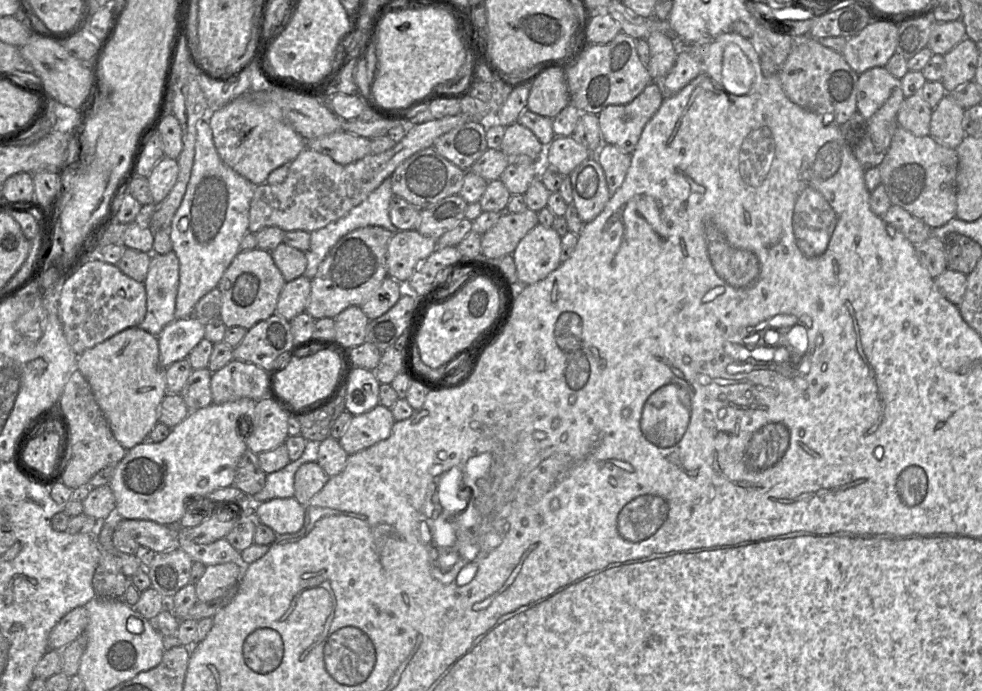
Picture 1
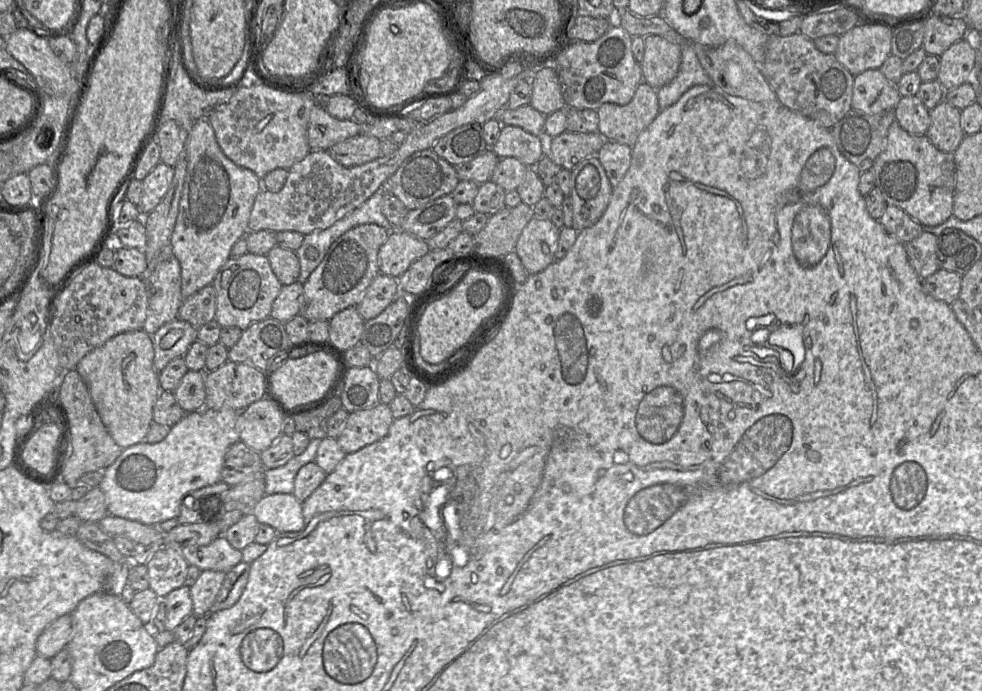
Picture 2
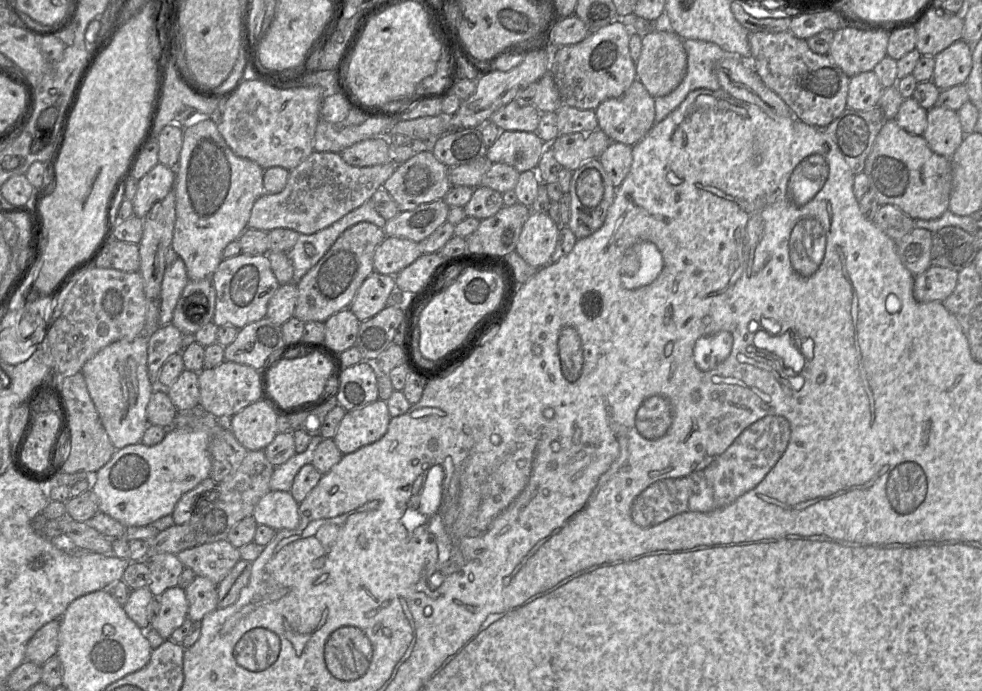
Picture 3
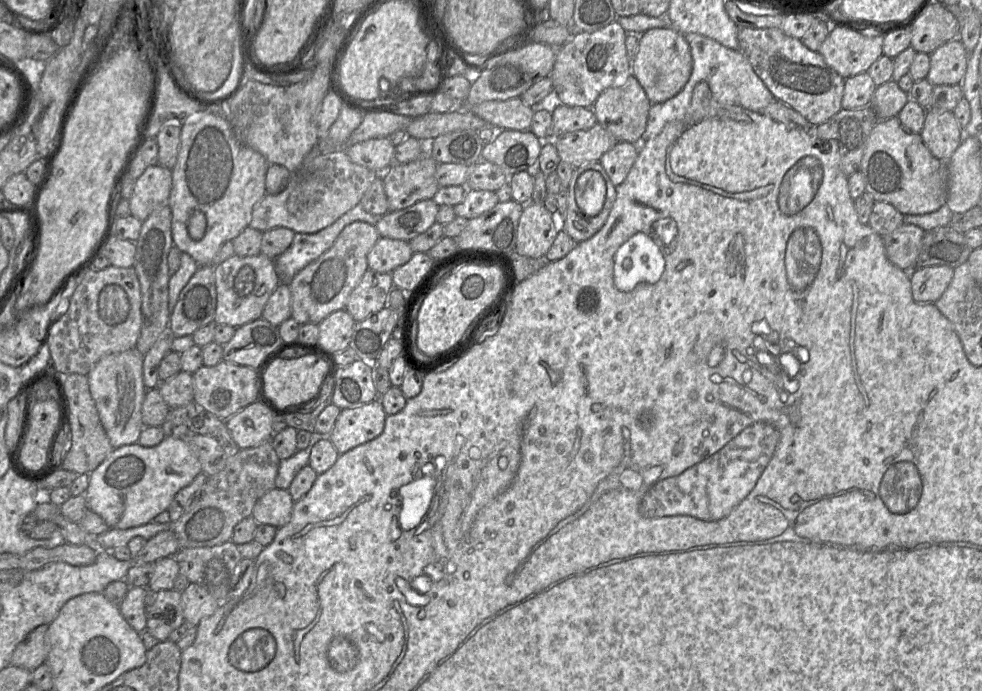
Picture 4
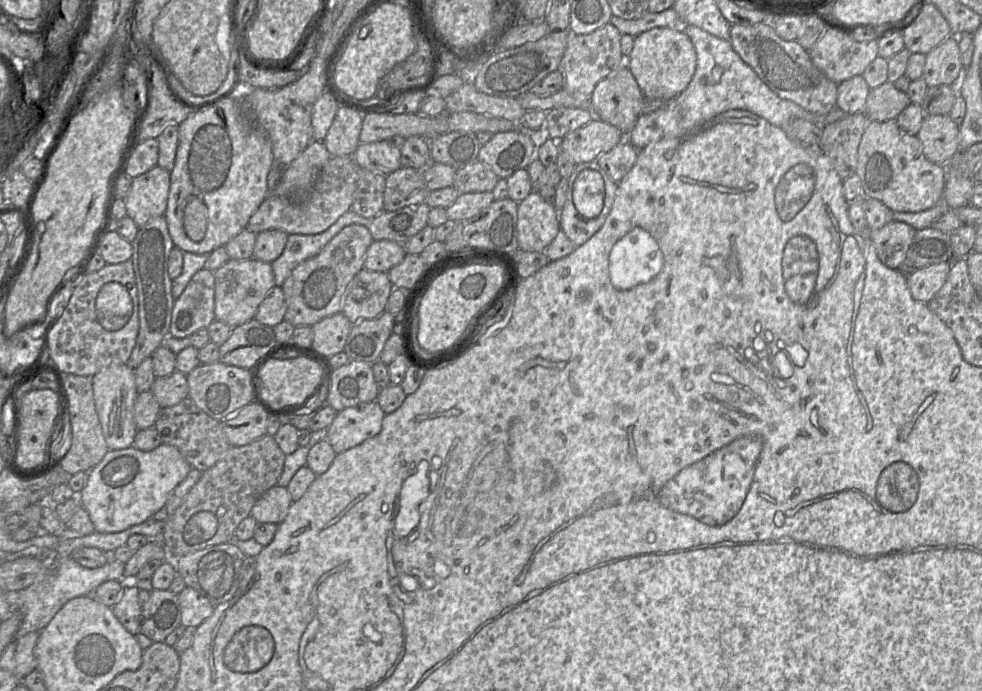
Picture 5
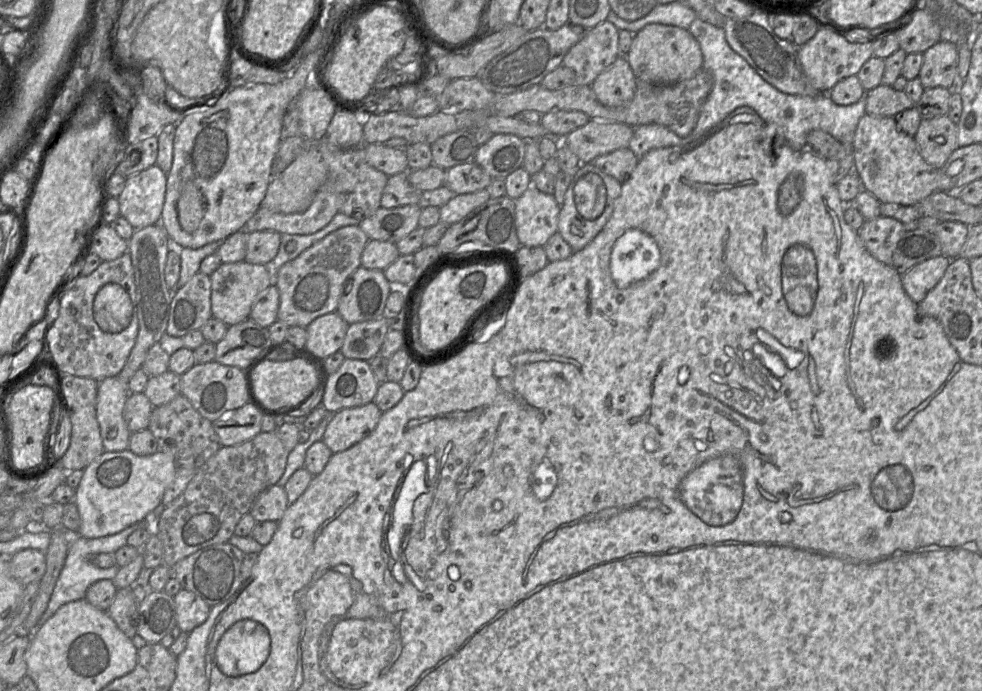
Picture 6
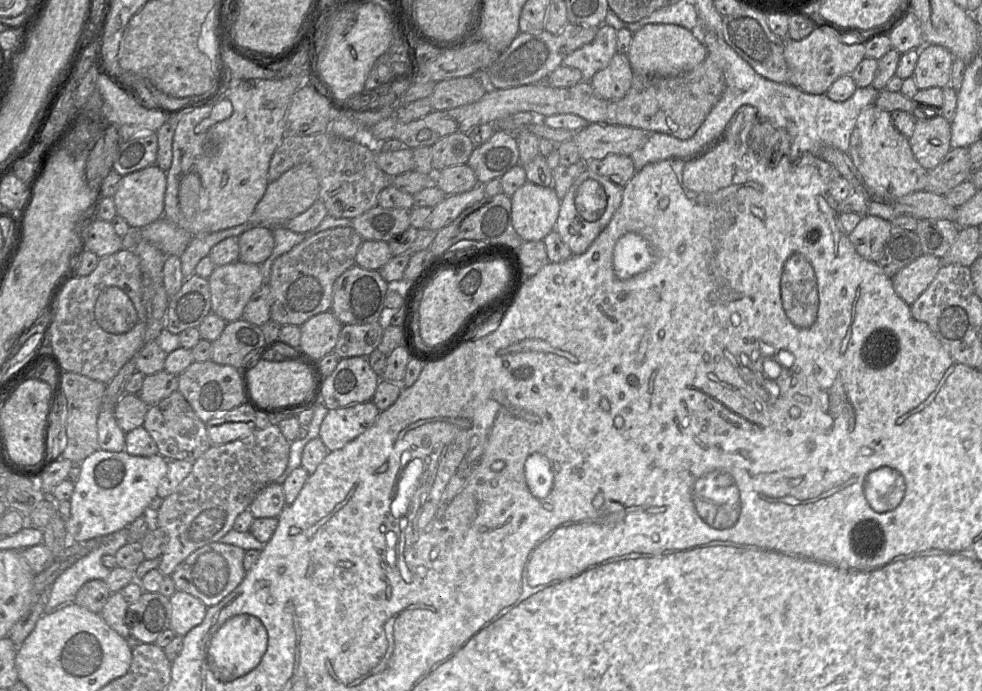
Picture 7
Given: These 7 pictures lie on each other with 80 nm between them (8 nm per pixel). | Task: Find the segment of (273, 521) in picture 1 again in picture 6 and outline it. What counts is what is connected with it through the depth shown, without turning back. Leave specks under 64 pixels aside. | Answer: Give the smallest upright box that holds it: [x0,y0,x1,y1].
[249,484,289,521]

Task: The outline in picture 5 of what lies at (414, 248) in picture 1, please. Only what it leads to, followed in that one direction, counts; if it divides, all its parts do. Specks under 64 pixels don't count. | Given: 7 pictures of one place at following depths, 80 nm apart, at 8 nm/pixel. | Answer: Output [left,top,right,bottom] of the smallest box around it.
[363,240,407,273]

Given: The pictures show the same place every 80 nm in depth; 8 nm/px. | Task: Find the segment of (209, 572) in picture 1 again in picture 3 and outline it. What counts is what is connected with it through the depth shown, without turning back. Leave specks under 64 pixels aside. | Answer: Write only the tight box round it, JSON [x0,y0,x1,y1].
[185,576,218,622]

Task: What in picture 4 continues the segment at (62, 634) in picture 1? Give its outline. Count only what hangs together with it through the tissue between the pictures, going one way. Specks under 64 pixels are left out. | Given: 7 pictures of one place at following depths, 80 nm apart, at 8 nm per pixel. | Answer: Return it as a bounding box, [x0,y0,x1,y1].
[10,624,48,671]

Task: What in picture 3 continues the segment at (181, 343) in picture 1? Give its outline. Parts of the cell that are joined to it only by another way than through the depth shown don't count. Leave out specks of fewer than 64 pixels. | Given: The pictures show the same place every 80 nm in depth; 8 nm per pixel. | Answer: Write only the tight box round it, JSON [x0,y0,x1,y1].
[147,323,183,387]

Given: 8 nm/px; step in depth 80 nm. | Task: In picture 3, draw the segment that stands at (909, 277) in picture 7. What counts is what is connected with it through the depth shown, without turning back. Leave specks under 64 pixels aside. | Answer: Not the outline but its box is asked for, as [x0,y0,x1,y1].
[913,266,958,302]

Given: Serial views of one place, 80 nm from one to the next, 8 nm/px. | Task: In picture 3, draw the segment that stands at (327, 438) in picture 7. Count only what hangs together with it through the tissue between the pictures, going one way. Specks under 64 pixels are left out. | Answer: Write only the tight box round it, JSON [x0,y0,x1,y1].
[333,399,390,455]

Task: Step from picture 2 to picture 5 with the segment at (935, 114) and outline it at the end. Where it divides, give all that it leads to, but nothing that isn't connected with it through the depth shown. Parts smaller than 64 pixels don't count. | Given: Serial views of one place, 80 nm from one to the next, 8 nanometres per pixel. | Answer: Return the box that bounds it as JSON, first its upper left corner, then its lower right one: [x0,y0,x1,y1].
[918,115,960,166]

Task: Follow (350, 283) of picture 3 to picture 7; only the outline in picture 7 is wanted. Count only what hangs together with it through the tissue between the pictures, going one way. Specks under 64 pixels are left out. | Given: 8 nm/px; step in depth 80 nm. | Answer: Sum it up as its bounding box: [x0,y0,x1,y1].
[270,227,362,326]

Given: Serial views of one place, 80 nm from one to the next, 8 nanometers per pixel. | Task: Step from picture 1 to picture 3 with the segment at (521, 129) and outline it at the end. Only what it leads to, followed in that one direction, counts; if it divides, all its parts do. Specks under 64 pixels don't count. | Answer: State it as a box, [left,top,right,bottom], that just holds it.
[487,130,546,172]

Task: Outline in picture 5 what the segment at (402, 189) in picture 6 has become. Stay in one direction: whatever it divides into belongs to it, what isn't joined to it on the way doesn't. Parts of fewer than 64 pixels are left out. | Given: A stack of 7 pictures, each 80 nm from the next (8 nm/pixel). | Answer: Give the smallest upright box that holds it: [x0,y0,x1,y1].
[383,167,429,211]

